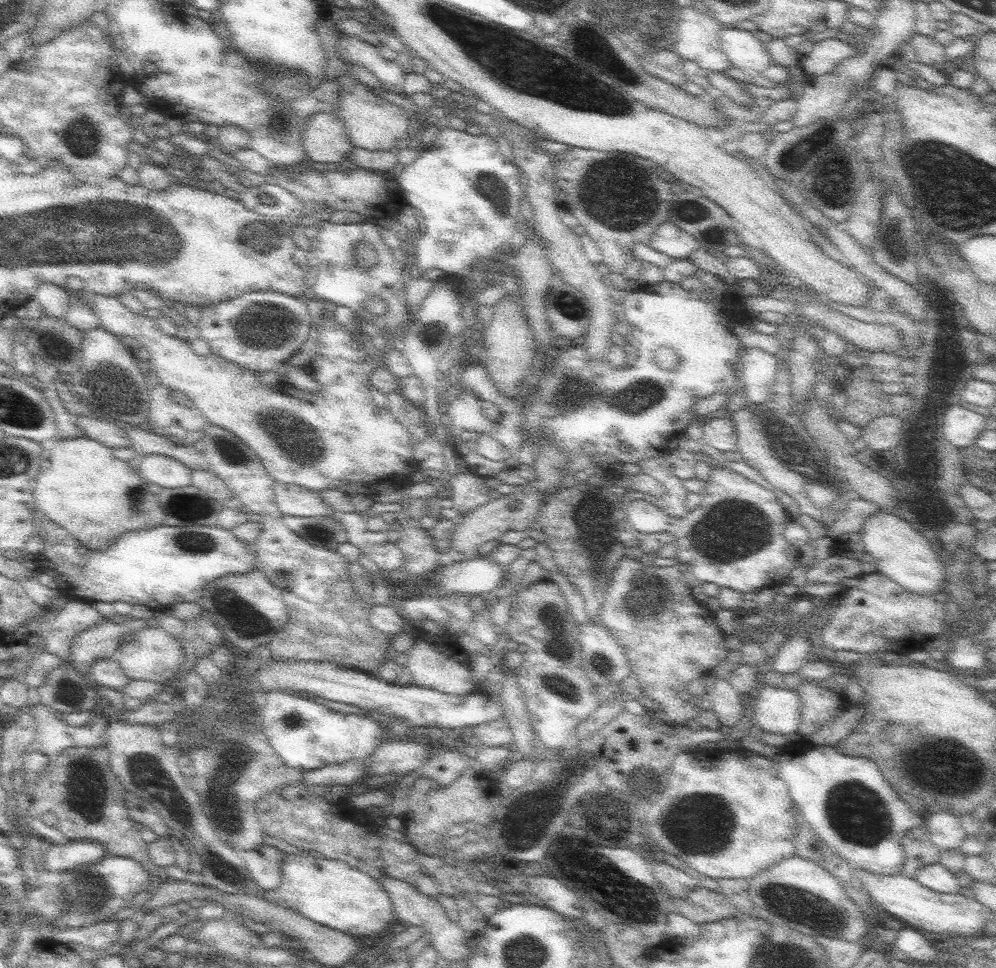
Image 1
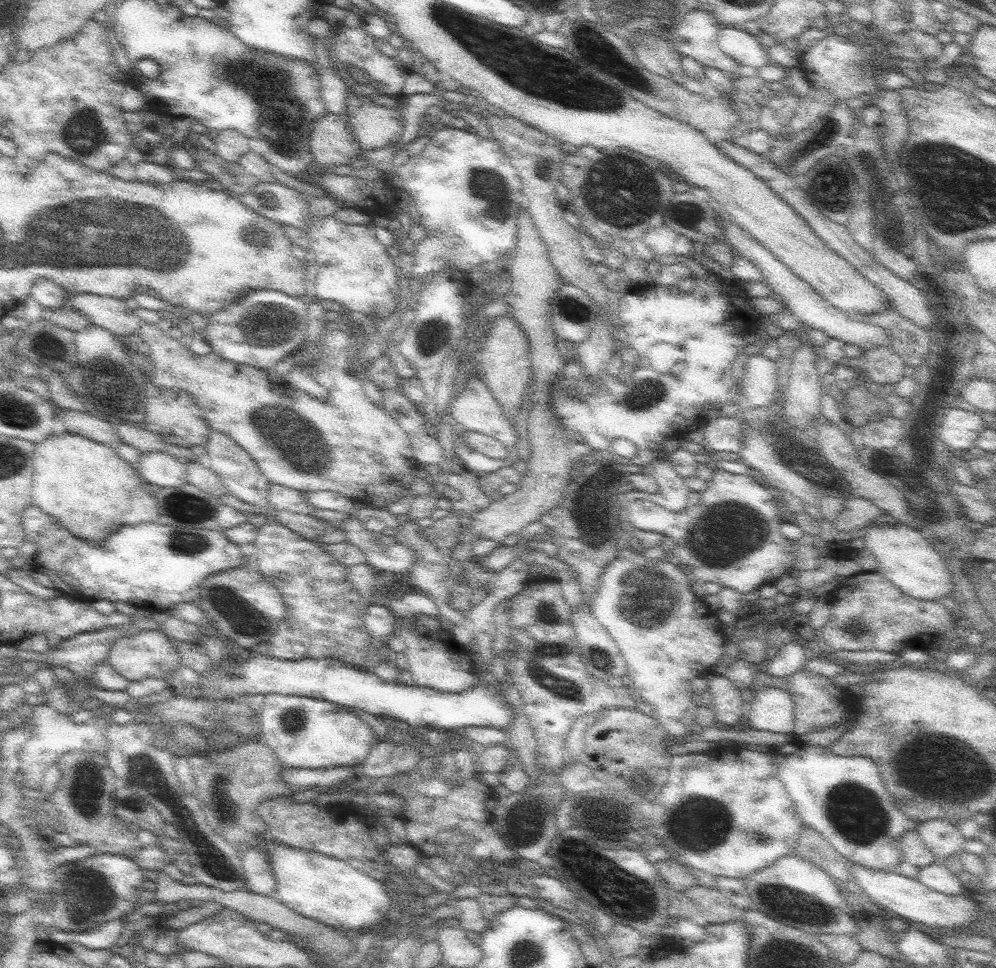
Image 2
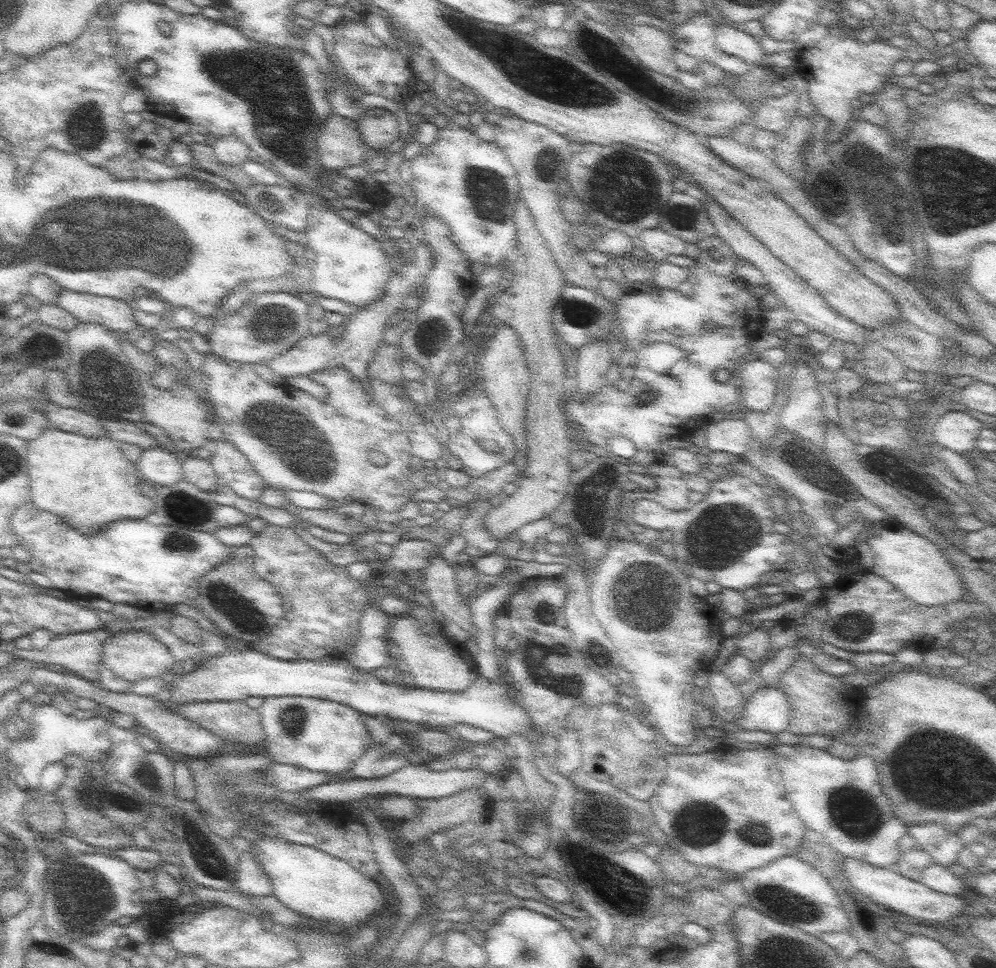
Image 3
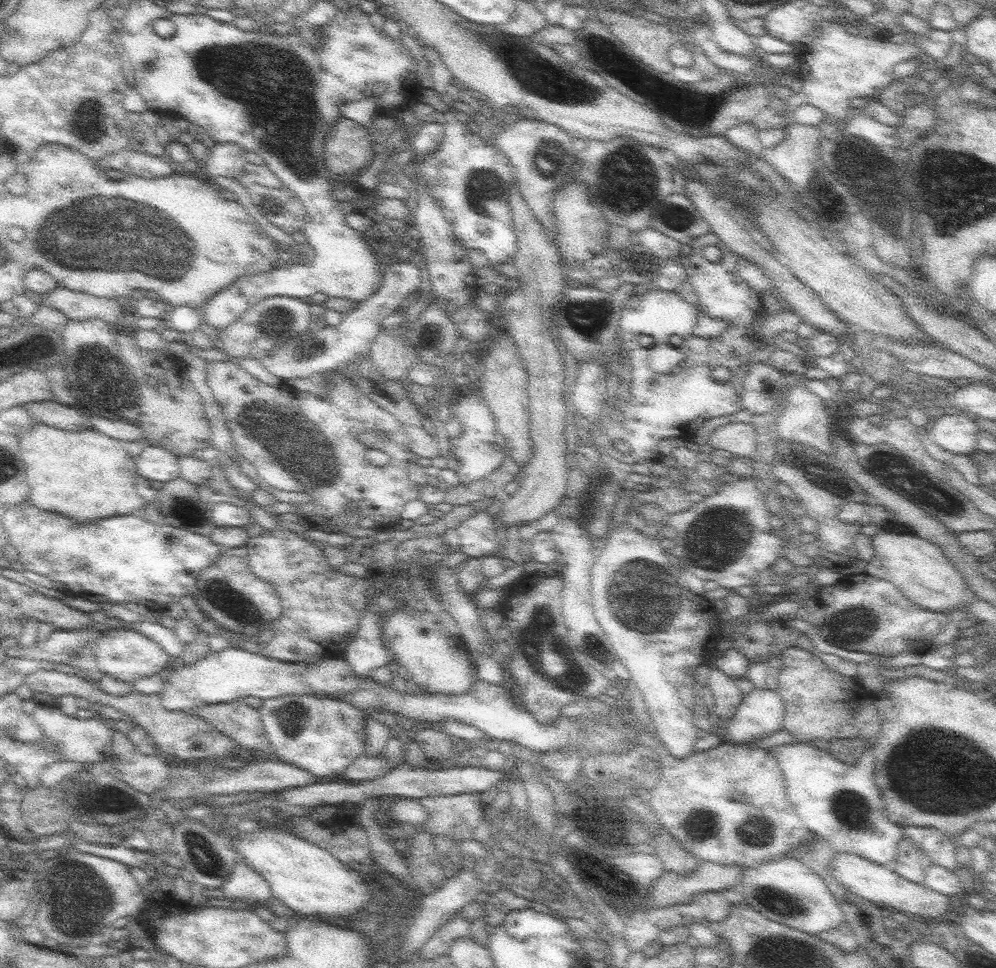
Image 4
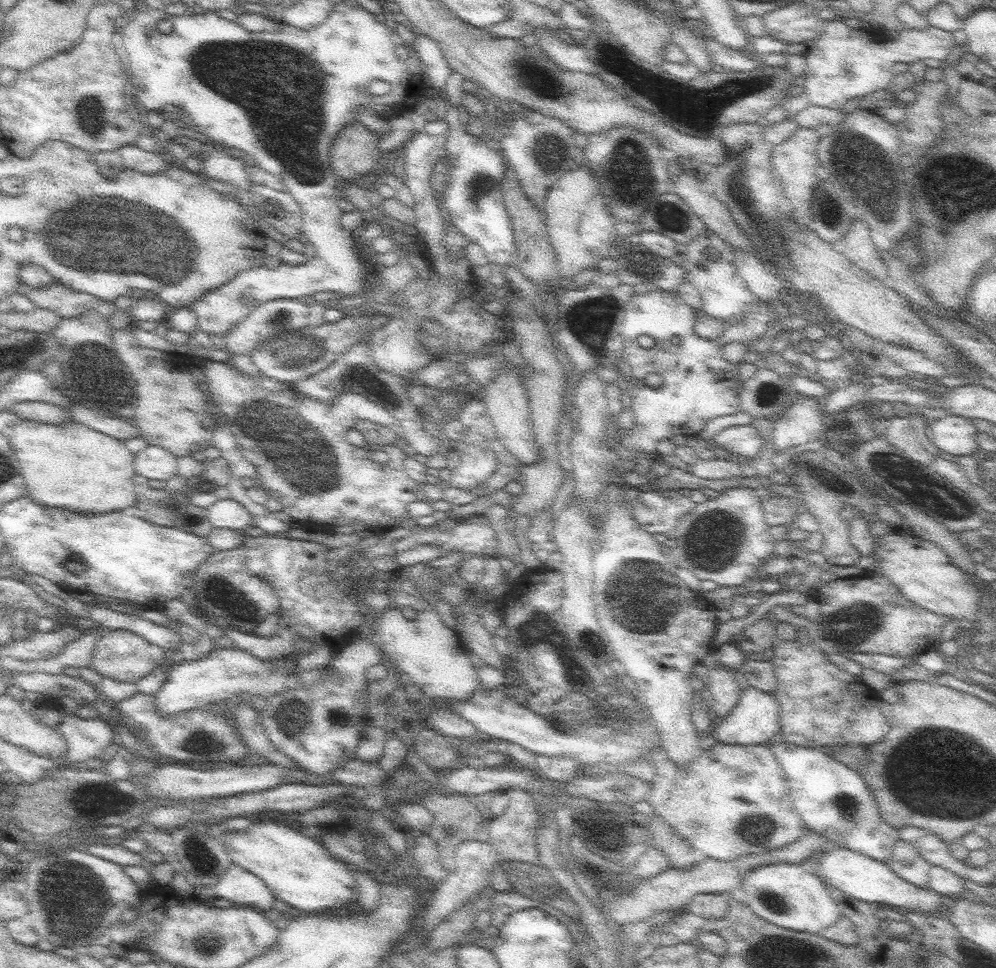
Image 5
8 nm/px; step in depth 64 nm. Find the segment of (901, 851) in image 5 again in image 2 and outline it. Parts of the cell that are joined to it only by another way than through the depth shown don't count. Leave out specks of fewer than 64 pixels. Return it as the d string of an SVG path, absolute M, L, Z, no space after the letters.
M917 830L905 832L905 836L901 840L901 850L903 850L903 860L901 860L897 872L907 876L909 880L911 878L917 880L919 872L935 862L935 854L931 852L931 848L927 848L927 844L921 840Z

